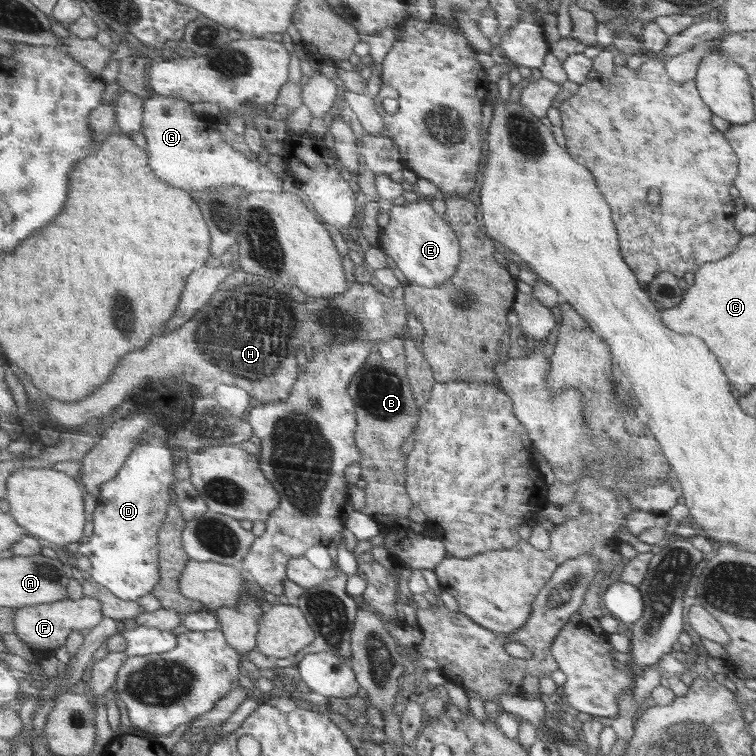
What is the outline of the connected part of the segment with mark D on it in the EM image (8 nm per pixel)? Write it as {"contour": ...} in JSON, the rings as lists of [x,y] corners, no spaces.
{"contour":[[[150,436],[142,441],[140,447],[133,449],[117,476],[100,488],[100,496],[90,519],[89,535],[81,543],[81,551],[91,562],[87,577],[105,586],[118,598],[136,601],[150,593],[160,580],[156,534],[162,526],[168,504],[171,504],[168,492],[173,490],[176,482],[176,478],[172,476],[175,466],[170,448],[162,440],[158,440],[158,437]]]}

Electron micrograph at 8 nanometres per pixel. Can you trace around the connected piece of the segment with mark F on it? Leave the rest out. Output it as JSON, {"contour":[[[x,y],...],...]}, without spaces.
{"contour":[[[83,596],[77,601],[68,598],[41,605],[28,605],[17,610],[15,634],[32,648],[37,659],[54,656],[58,648],[66,646],[75,630],[91,629],[100,624],[104,618],[101,610],[101,602],[89,596]]]}

